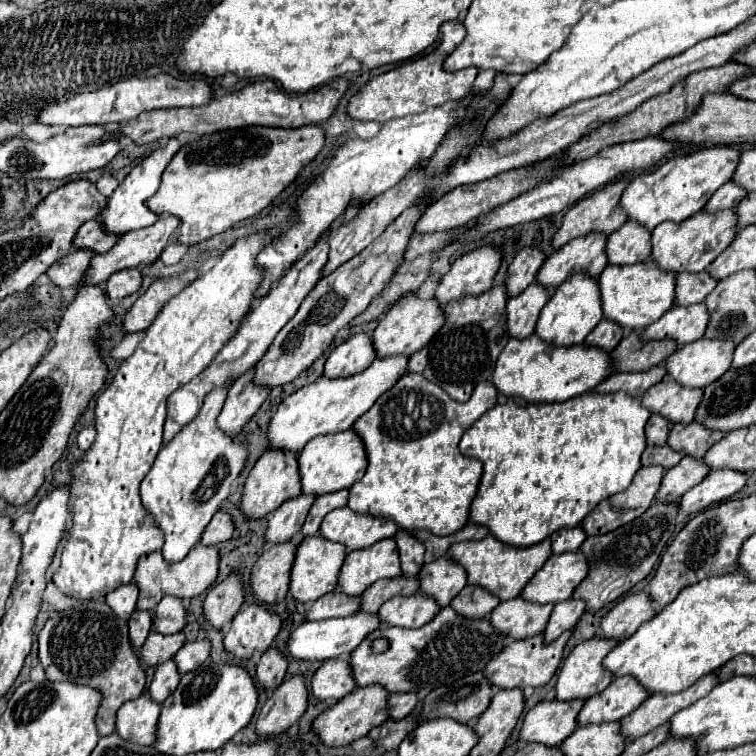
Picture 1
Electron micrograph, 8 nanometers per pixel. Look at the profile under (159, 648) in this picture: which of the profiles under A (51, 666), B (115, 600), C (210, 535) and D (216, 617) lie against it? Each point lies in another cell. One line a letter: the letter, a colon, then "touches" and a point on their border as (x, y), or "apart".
A: touches (140, 649)
B: apart
C: apart
D: apart

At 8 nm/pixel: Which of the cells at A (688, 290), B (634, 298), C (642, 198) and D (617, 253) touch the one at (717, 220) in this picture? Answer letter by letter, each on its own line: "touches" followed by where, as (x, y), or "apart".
A: touches (690, 272)
B: touches (659, 268)
C: touches (675, 222)
D: touches (650, 245)

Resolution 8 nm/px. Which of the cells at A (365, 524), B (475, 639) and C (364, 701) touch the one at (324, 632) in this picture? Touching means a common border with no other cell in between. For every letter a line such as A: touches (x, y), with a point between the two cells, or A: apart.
A: apart
B: touches (362, 640)
C: apart

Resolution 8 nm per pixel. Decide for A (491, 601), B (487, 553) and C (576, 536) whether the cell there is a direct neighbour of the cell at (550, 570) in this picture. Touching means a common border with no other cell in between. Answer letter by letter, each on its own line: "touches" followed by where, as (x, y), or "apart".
A: apart
B: touches (533, 574)
C: touches (565, 552)

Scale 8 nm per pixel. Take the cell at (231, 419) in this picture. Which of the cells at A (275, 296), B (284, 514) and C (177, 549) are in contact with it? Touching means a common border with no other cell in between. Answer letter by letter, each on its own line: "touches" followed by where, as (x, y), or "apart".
A: touches (240, 376)
B: apart
C: touches (218, 415)

